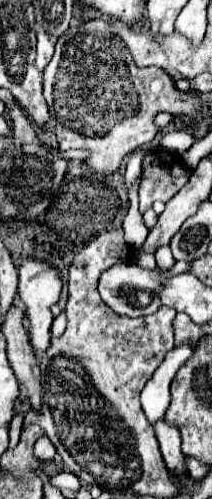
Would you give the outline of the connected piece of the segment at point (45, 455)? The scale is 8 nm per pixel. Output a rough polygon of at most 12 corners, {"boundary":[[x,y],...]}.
{"boundary":[[42,435],[36,441],[38,459],[50,461],[56,455],[54,445]]}

